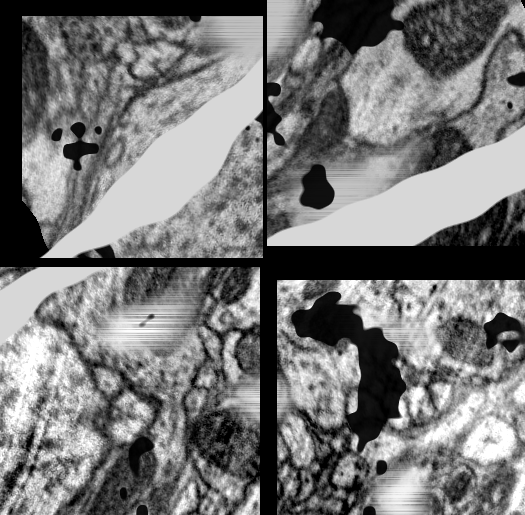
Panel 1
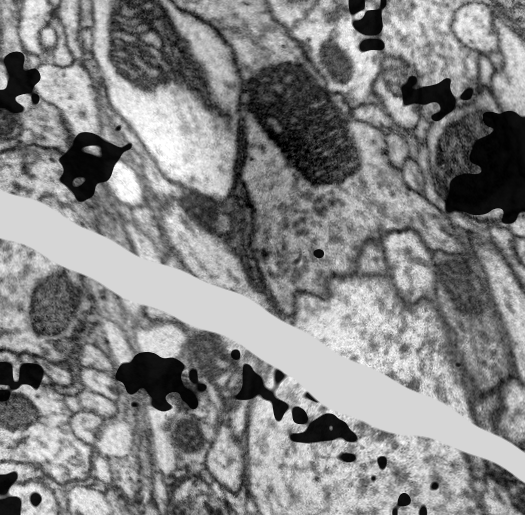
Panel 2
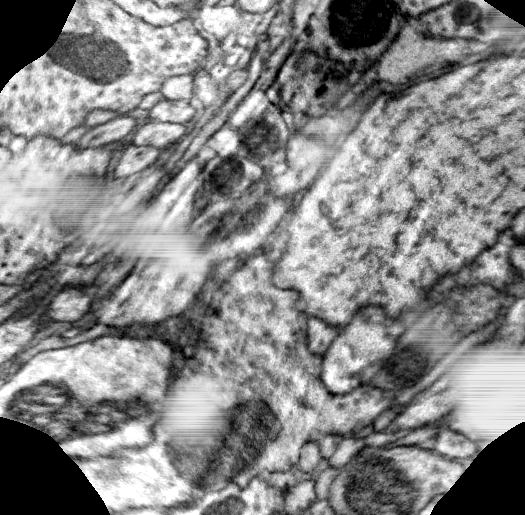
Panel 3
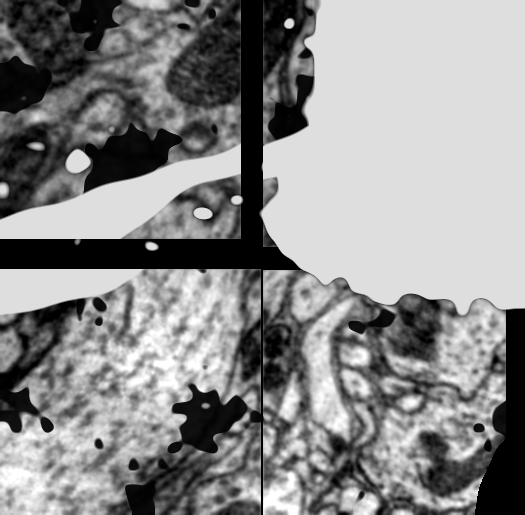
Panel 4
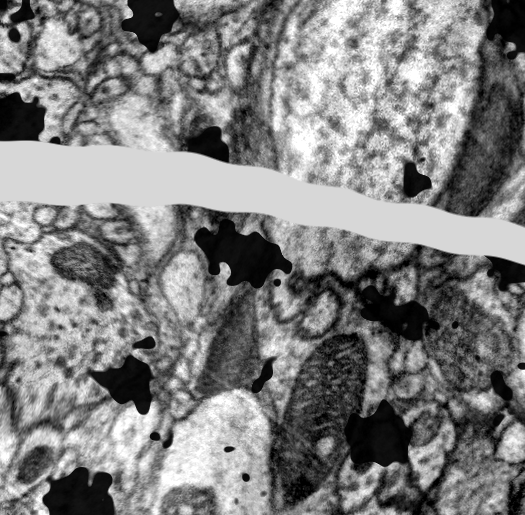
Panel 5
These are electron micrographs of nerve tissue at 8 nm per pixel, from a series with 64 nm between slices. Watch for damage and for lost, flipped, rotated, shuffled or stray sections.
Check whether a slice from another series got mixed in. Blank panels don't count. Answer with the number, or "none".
none

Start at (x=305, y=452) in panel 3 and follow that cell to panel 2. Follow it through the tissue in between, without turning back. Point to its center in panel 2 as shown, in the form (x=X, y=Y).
(x=398, y=151)

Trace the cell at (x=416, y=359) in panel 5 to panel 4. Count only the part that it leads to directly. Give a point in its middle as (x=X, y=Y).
(x=114, y=44)

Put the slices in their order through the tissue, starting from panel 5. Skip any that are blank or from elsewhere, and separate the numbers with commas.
5, 4, 1, 2, 3

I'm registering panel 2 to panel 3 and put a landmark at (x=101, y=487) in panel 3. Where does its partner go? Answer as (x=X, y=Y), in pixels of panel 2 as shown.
(x=229, y=8)

